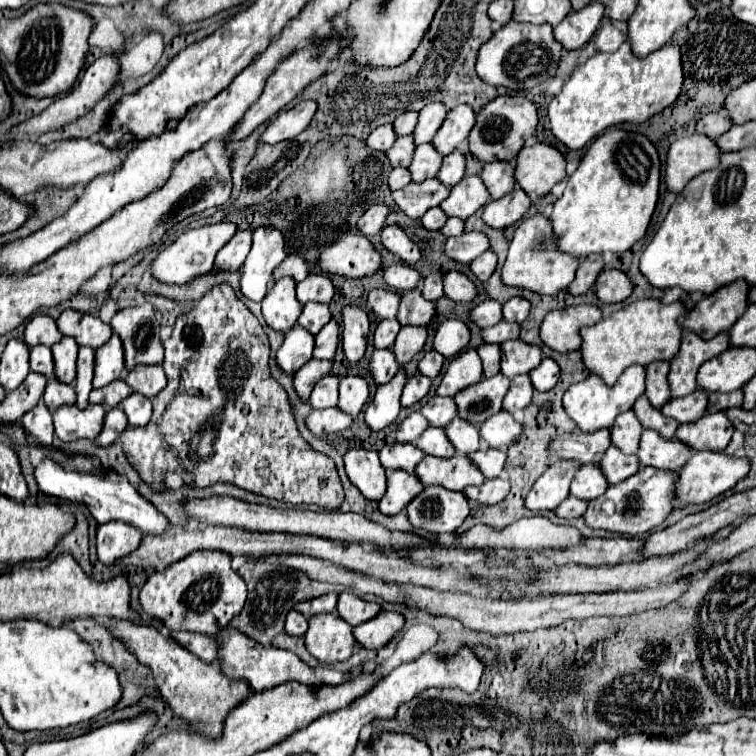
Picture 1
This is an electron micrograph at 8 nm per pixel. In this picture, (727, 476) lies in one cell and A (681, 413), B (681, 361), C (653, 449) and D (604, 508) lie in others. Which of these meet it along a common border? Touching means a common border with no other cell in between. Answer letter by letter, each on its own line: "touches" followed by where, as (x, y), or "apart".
A: apart
B: apart
C: touches (688, 460)
D: touches (677, 486)

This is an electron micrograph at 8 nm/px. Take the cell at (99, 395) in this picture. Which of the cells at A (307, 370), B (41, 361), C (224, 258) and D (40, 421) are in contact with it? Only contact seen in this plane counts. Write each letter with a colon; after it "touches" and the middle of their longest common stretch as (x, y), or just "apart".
A: apart
B: apart
C: apart
D: apart

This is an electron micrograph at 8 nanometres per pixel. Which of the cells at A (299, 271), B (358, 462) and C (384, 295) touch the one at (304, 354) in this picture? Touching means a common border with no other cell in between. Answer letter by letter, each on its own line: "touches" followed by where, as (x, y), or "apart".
A: apart
B: apart
C: apart

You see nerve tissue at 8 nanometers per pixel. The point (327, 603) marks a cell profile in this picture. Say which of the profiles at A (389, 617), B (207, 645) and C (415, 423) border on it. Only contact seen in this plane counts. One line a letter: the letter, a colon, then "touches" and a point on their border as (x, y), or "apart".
A: apart
B: apart
C: apart

